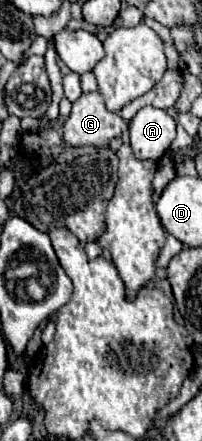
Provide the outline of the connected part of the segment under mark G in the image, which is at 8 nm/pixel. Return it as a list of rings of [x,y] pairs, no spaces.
[[[88,92],[72,104],[72,112],[64,122],[62,138],[66,146],[102,148],[122,134],[124,124],[126,122],[118,114],[104,106],[100,92]]]

